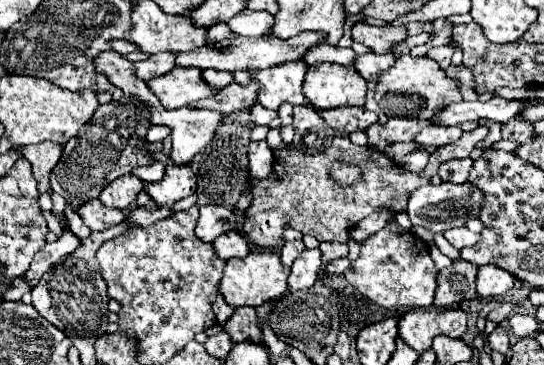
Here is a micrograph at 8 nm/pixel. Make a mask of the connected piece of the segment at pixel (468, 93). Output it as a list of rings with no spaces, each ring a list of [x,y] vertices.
[[[459,65],[459,67],[449,67],[446,70],[446,74],[458,82],[464,101],[475,101],[478,99],[478,94],[473,89],[474,81],[472,71],[465,69],[463,65]]]

